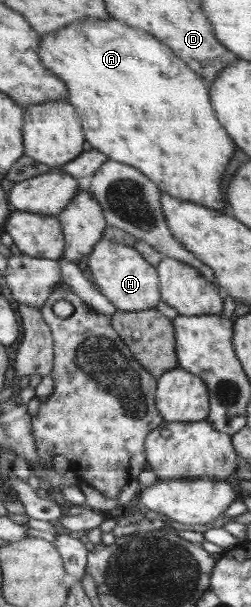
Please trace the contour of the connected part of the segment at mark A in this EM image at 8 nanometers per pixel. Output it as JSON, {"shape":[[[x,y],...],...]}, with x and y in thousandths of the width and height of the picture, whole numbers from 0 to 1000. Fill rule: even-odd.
{"shape":[[[351,30],[319,35],[295,33],[295,41],[263,41],[263,48],[231,48],[231,54],[175,58],[167,61],[167,94],[159,97],[167,97],[183,114],[207,115],[275,143],[267,165],[291,175],[307,175],[311,186],[323,188],[327,211],[347,221],[339,224],[343,232],[359,236],[371,245],[430,255],[430,260],[450,265],[478,265],[562,280],[566,285],[582,287],[582,292],[598,293],[598,298],[637,308],[641,318],[669,318],[681,325],[701,325],[725,331],[785,333],[837,339],[837,343],[884,349],[916,346],[916,343],[884,344],[876,295],[884,295],[884,285],[892,285],[924,252],[932,252],[932,239],[924,239],[916,226],[900,222],[896,209],[869,203],[873,196],[861,196],[865,189],[853,189],[857,180],[845,180],[849,170],[837,170],[845,157],[829,157],[829,147],[821,147],[813,133],[765,117],[765,112],[749,114],[733,107],[737,102],[693,89],[657,69],[558,46],[514,43],[498,35],[470,30]]]}

